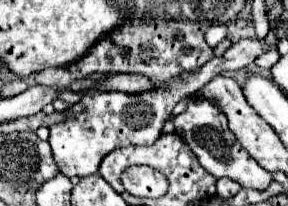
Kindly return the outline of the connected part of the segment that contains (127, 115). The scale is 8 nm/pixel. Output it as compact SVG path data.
M241 39L233 43L223 57L213 57L207 61L207 65L183 73L183 77L175 77L175 81L167 81L167 85L153 87L143 93L121 93L121 91L87 91L83 99L73 105L63 123L55 123L49 127L49 145L53 149L55 163L59 171L67 177L87 177L91 173L97 173L99 163L105 155L119 147L127 145L151 145L159 139L165 121L171 119L173 107L185 99L193 97L211 81L211 77L223 73L223 71L237 71L247 65L251 65L259 55L263 55L269 49L265 39Z

